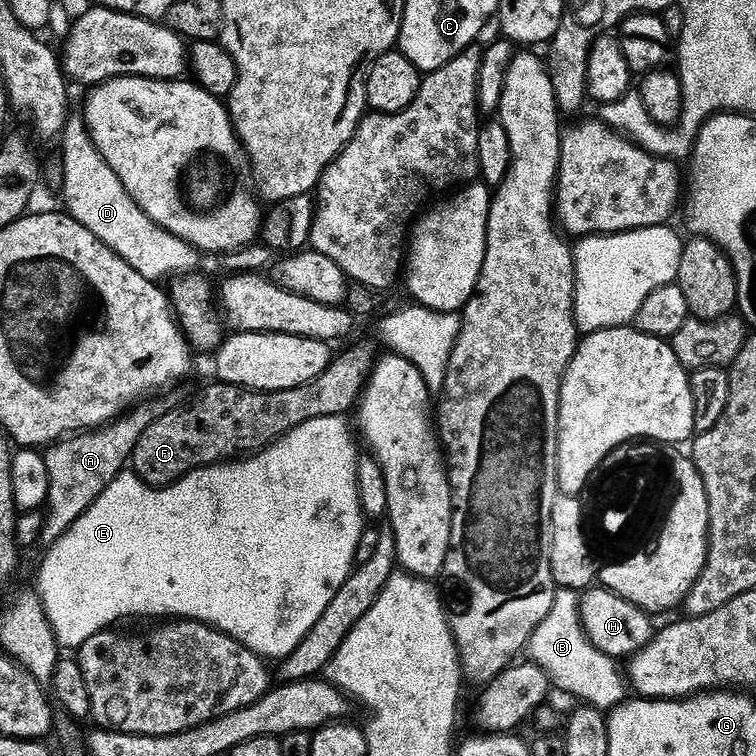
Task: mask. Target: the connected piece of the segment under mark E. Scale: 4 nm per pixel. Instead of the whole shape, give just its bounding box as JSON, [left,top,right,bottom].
[38,416,366,662]

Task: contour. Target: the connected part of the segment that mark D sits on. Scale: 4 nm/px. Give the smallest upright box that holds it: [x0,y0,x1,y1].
[60,110,202,282]

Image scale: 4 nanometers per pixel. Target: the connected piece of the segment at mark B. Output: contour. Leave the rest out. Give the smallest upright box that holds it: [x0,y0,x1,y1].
[526,588,630,710]

